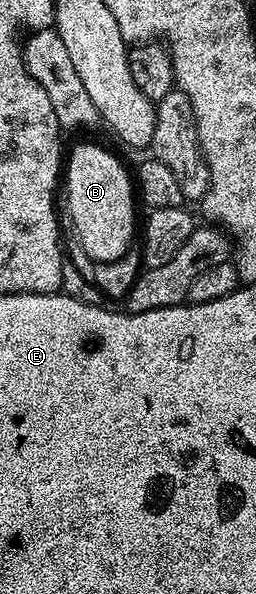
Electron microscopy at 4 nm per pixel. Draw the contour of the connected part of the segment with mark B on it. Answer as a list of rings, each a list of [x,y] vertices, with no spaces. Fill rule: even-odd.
[[[77,145],[67,153],[67,168],[63,173],[63,193],[69,200],[72,232],[77,234],[83,251],[96,261],[117,261],[135,245],[133,232],[138,232],[139,217],[133,206],[135,181],[125,165],[101,145]]]

